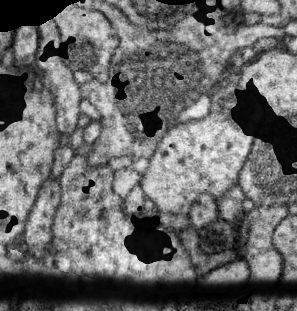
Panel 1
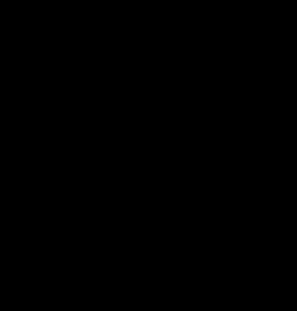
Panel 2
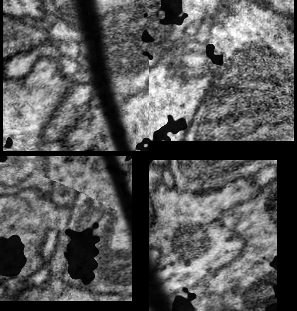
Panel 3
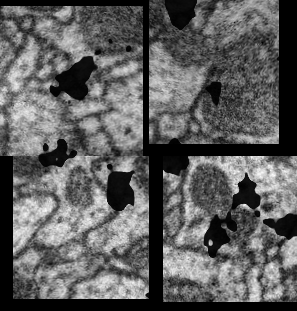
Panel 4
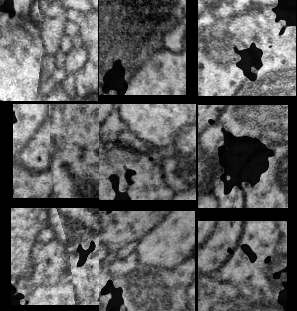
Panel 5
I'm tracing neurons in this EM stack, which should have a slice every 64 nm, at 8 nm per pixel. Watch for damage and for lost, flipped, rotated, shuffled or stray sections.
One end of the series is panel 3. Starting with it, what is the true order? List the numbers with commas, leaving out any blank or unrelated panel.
3, 4, 1, 5

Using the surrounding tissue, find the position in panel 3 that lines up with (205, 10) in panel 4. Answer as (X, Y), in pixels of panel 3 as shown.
(210, 19)

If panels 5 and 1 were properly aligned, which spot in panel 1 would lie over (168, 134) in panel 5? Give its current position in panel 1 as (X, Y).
(187, 201)

